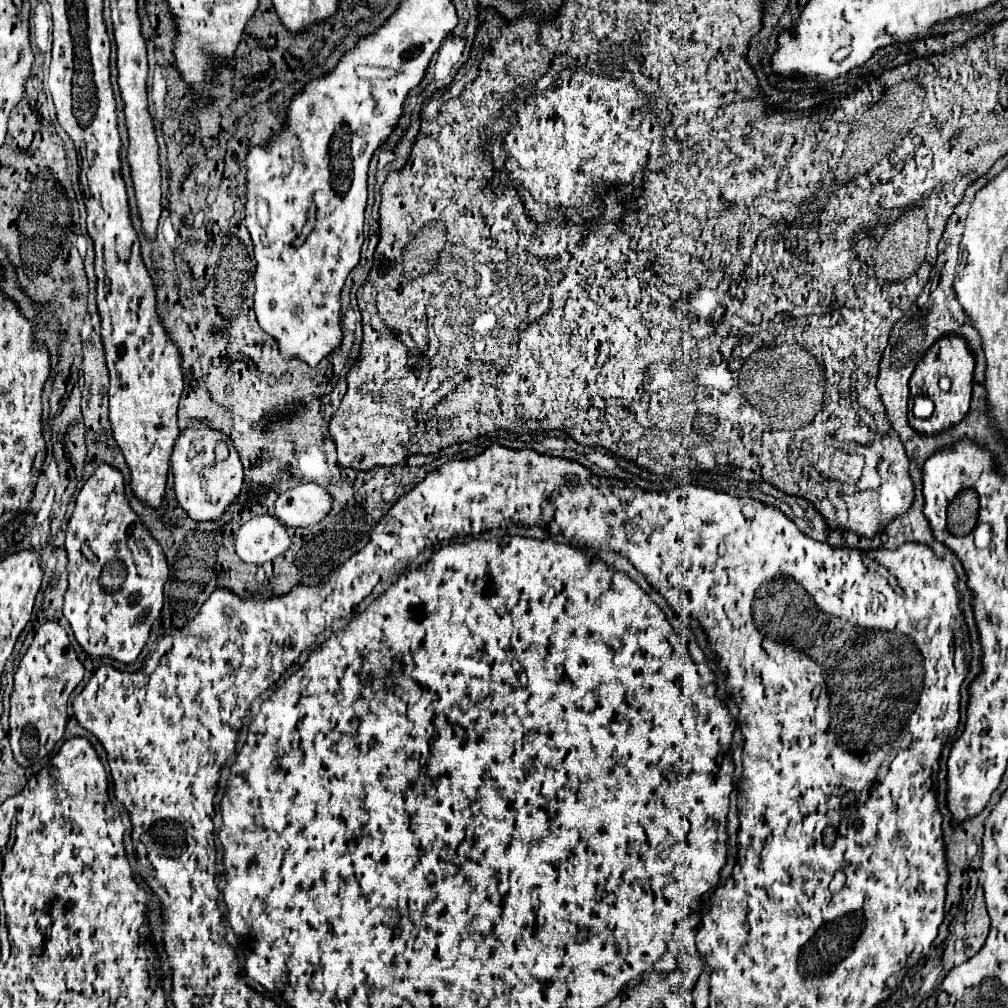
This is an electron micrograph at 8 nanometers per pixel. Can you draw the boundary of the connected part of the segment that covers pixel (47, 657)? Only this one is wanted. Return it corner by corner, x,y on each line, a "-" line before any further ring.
45,622
43,626
39,626
29,650
19,662
11,692
9,742
13,758
19,766
29,768
33,764
39,764
63,738
67,724
69,696
83,680
83,674
85,668
77,660
77,654
61,624

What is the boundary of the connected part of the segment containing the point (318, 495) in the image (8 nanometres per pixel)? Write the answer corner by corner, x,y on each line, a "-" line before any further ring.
299,484
283,492
275,502
277,518
291,528
321,522
333,506
329,492
317,484

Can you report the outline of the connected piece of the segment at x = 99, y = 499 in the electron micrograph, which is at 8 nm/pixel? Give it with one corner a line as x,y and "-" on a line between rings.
99,464
77,494
75,506
65,530
69,588
63,616
69,620
77,644
89,656
135,662
163,606
163,586
169,574
163,550
129,508
123,494
123,476
117,468

